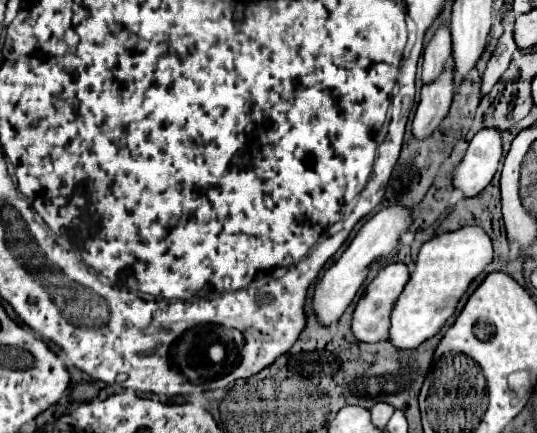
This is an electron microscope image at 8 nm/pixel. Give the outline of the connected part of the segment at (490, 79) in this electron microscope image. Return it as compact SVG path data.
M505 30L503 36L499 38L495 52L493 52L493 56L487 64L485 74L483 74L483 94L491 92L491 88L497 84L497 80L509 68L515 50L517 50L517 44L515 44L515 38L513 38L513 30Z

